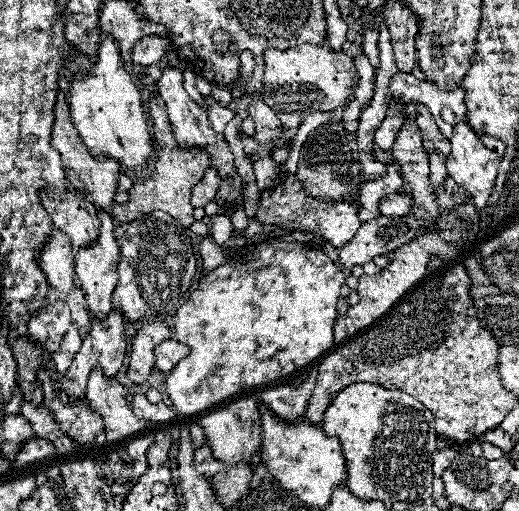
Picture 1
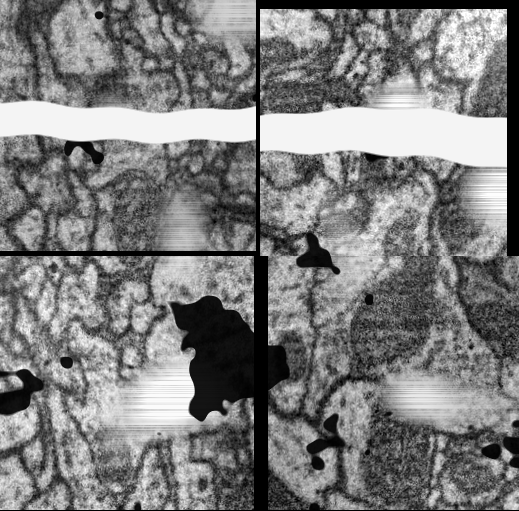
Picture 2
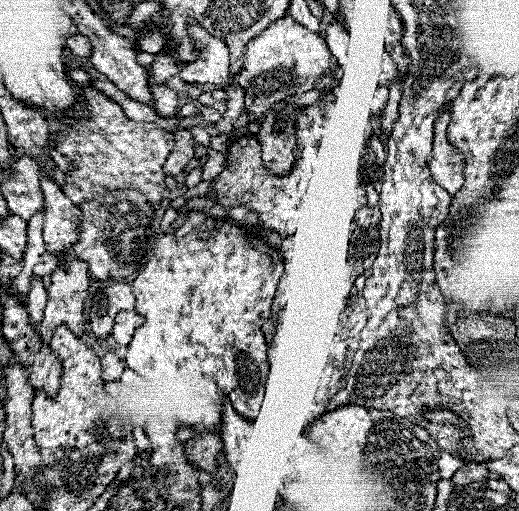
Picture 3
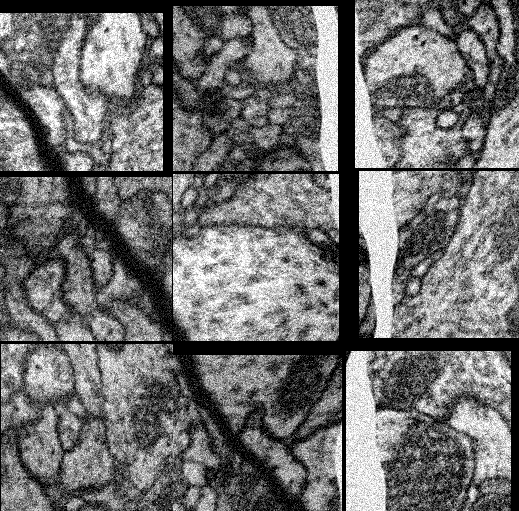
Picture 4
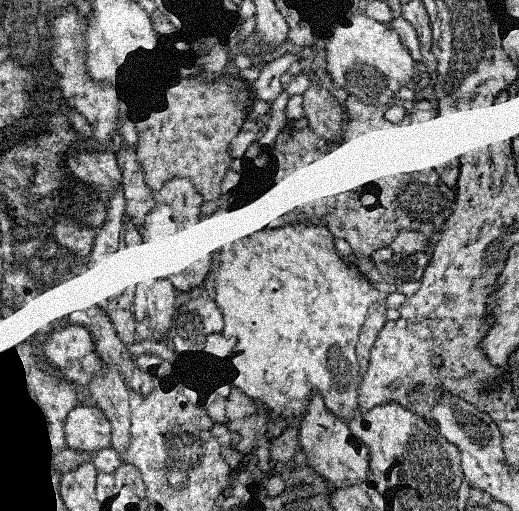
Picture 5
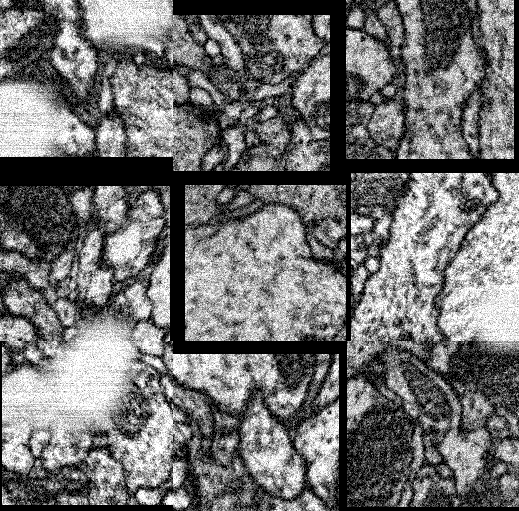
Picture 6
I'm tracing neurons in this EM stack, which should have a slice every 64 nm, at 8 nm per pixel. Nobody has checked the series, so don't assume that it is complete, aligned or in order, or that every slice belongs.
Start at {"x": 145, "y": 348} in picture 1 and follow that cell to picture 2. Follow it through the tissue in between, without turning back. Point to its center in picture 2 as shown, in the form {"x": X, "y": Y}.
{"x": 131, "y": 292}

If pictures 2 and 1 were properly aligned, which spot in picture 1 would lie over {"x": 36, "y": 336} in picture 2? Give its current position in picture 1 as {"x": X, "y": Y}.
{"x": 56, "y": 376}

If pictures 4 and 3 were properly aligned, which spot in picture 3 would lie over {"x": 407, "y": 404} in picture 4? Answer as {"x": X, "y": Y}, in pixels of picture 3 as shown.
{"x": 368, "y": 397}

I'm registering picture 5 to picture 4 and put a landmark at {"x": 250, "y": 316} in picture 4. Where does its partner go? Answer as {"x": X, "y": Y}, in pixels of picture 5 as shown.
{"x": 293, "y": 317}

